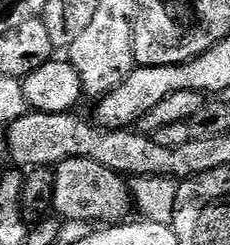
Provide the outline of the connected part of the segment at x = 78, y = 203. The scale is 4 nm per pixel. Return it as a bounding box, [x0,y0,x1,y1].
[53,157,131,224]

